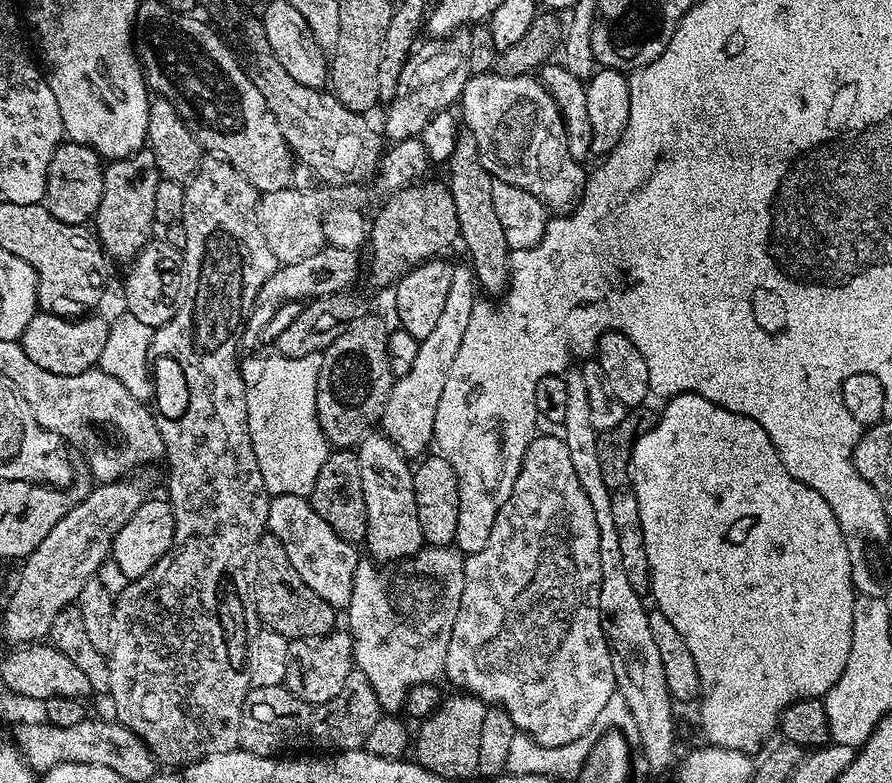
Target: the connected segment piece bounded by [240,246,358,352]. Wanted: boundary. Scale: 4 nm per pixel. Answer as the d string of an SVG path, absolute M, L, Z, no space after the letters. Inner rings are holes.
M321 246L298 262L280 264L274 270L274 274L270 274L270 278L262 282L262 290L258 290L254 298L254 306L250 310L247 322L244 323L244 333L240 336L240 348L248 352L255 350L256 343L261 343L270 318L274 318L274 314L283 304L345 291L349 287L347 284L356 276L356 258L358 258L356 252Z

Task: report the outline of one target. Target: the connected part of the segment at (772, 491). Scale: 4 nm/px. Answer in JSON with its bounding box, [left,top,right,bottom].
[630,392,858,754]

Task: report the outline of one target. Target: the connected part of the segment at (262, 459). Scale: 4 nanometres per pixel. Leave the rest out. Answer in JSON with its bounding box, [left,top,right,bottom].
[248,353,330,497]

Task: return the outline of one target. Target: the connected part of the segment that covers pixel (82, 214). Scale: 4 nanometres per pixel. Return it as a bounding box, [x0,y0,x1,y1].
[42,142,104,225]

